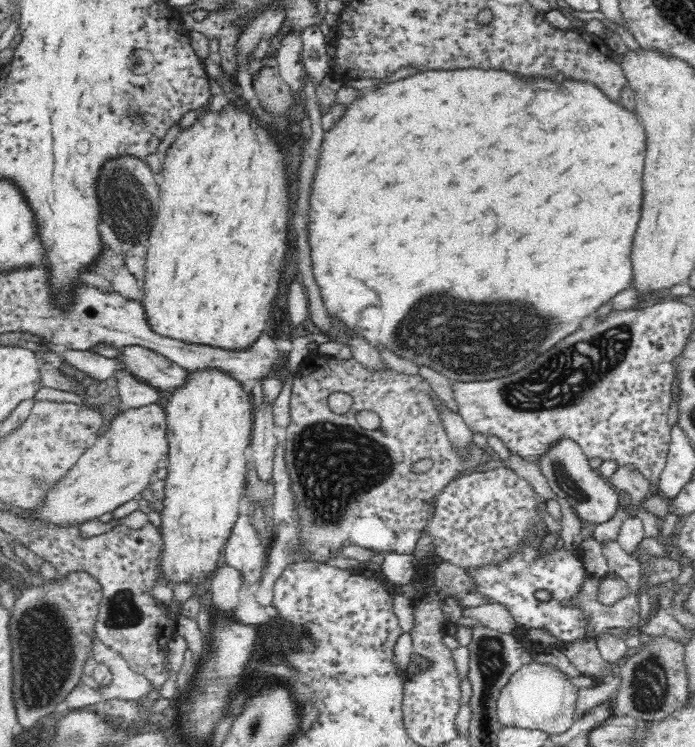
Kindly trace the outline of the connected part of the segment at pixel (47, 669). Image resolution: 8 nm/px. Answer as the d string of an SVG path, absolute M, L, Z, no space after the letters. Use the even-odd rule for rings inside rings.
M73 570L65 575L58 574L56 580L50 580L44 586L28 586L15 600L12 609L10 638L13 648L15 707L18 722L28 729L39 720L54 711L54 708L68 698L68 694L80 684L82 668L88 658L93 658L92 648L98 639L96 620L100 614L100 602L104 597L104 588L87 570Z

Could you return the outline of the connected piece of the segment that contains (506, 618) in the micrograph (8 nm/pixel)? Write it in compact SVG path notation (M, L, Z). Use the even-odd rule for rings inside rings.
M486 602L480 606L466 607L463 610L463 616L477 619L490 630L502 634L514 635L518 628L518 623L508 607L498 602Z

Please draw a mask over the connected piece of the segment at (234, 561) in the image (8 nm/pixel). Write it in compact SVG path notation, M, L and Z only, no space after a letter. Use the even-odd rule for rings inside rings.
M240 515L236 519L228 542L225 543L222 559L242 571L245 584L252 586L260 582L267 556L249 517Z

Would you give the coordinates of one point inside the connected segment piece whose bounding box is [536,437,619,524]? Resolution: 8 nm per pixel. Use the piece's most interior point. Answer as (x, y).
(567, 469)

